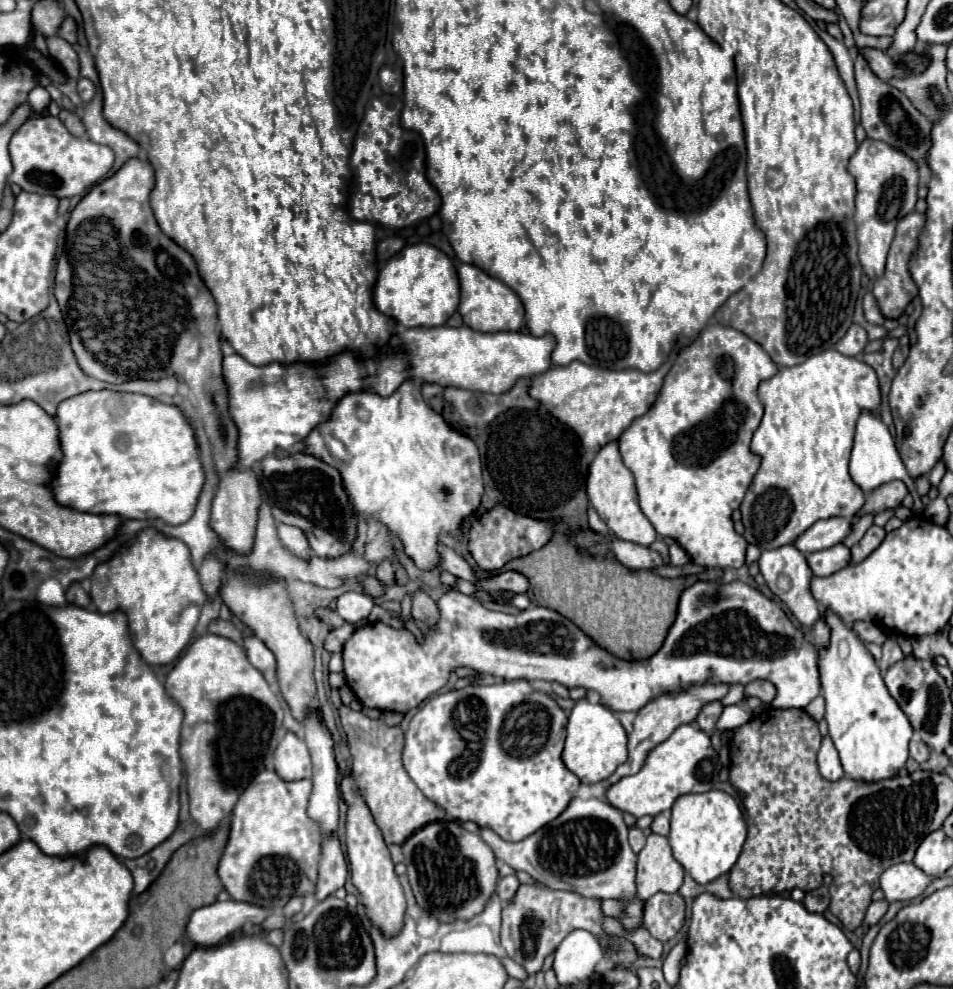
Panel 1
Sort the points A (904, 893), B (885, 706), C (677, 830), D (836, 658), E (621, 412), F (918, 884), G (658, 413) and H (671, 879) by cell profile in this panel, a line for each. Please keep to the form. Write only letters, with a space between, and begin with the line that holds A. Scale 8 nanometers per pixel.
A F
B D
C
E
G
H

